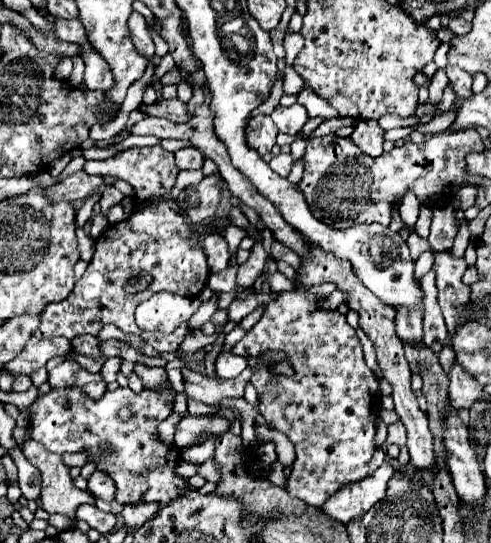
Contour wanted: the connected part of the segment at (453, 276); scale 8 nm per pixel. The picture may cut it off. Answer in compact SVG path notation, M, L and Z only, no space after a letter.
M452 251L434 253L434 273L436 273L436 287L438 287L438 301L442 305L442 313L450 331L454 331L460 321L456 319L456 307L470 301L470 287L462 283L462 275L466 271L464 257L454 257Z

